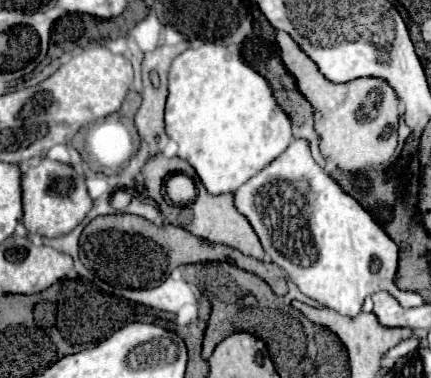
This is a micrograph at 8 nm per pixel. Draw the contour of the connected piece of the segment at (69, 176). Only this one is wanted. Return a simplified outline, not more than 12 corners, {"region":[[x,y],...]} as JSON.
{"region":[[43,158],[21,176],[23,226],[57,238],[91,210],[83,174]]}

